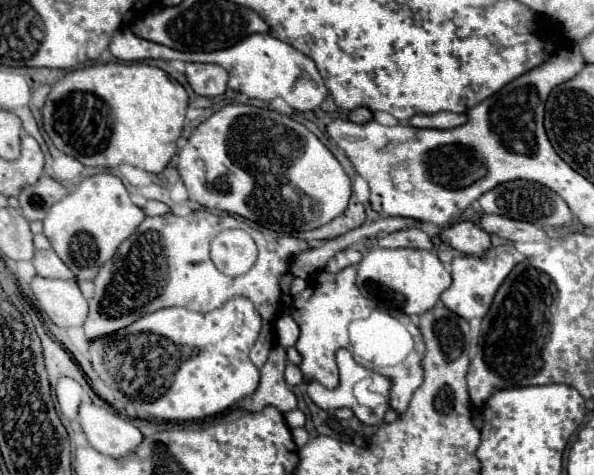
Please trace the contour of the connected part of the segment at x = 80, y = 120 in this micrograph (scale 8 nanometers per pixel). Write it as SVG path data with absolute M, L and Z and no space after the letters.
M109 62L109 64L93 64L77 70L69 70L61 80L57 80L47 96L43 114L43 128L53 140L53 144L75 156L85 166L119 166L131 164L147 172L161 172L169 158L177 150L177 138L181 136L183 120L187 110L187 92L185 88L173 80L167 72L157 66L149 66L143 62Z

